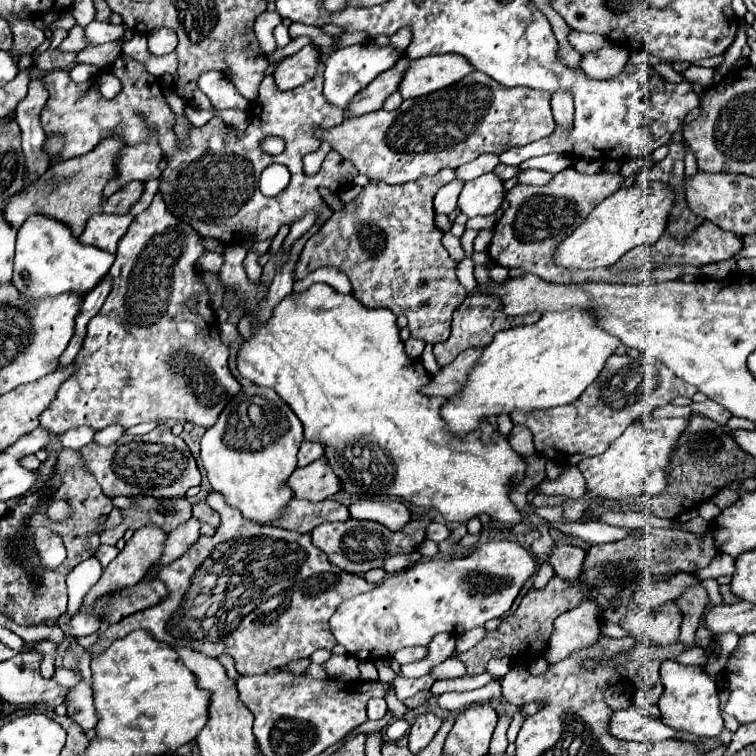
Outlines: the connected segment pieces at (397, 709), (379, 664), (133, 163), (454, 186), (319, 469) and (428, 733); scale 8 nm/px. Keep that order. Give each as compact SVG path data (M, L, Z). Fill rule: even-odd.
M391 688L389 692L387 692L387 696L385 696L385 702L387 702L387 706L389 706L389 710L397 716L397 718L401 718L403 714L407 714L407 708L405 708L405 704L395 696L395 688Z
M382 659L375 660L374 664L378 671L379 680L381 680L381 682L392 684L390 682L392 682L397 676L394 671L386 665Z
M155 138L145 140L145 144L139 144L139 146L125 146L117 160L119 176L107 184L105 198L111 196L117 188L121 188L129 180L147 182L147 180L159 178L161 176L161 170L159 170L161 158L163 158L163 152Z
M453 180L449 184L445 184L437 196L435 196L435 210L437 212L443 212L443 214L449 214L457 208L457 198L459 198L459 192L463 188L463 180Z
M319 458L309 466L297 468L293 478L289 478L289 486L293 488L295 498L319 502L337 494L341 490L341 480L325 462L325 458Z
M435 714L417 716L415 724L409 730L409 750L419 754L435 738L441 724L443 724L443 720L439 716L435 716Z

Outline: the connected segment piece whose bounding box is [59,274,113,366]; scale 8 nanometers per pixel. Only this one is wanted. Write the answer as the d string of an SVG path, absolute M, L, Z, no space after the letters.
M107 274L107 276L97 284L97 288L93 288L89 294L85 294L81 312L79 312L79 316L77 316L77 326L75 326L73 340L69 342L69 348L61 354L59 366L65 366L65 364L69 364L69 362L75 360L77 352L79 352L81 346L83 346L85 332L87 332L87 324L89 324L89 320L101 310L101 306L103 306L103 302L107 300L111 288L113 288L113 280L111 280L111 276Z

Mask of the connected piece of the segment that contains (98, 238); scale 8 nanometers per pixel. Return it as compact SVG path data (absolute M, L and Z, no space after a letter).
M95 214L87 220L85 232L79 236L83 244L93 244L109 254L117 252L117 242L125 236L135 216L131 214Z

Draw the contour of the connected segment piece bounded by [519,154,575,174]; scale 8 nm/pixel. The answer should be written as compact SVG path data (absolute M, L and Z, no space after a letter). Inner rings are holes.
M549 154L549 156L539 156L539 158L529 158L525 160L523 164L519 164L519 168L543 168L543 170L549 170L553 174L565 170L567 166L571 166L575 160L565 156L565 154Z

